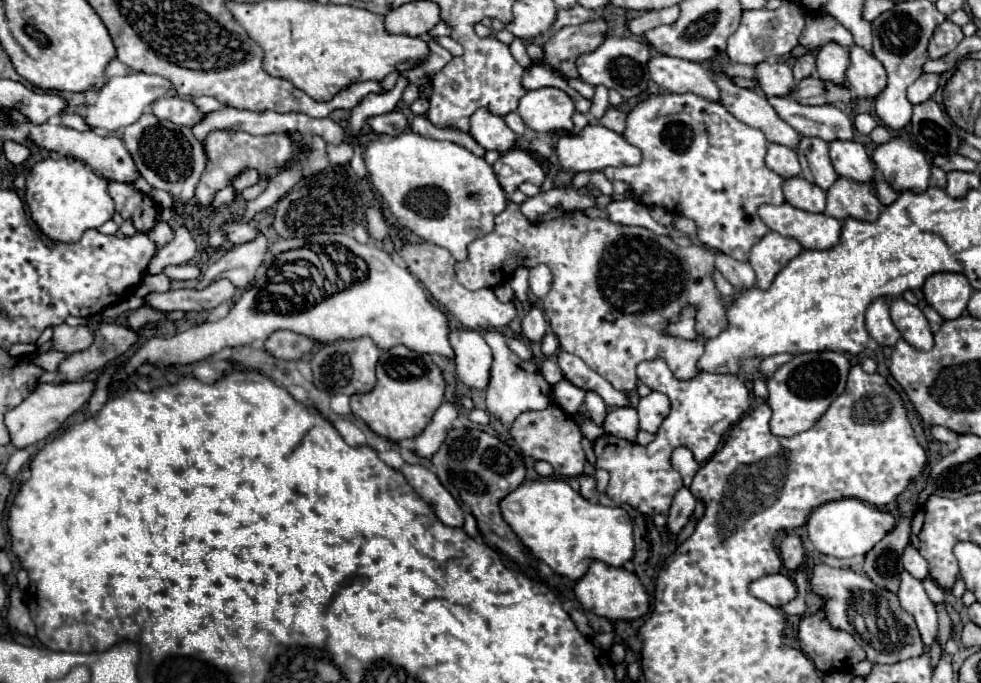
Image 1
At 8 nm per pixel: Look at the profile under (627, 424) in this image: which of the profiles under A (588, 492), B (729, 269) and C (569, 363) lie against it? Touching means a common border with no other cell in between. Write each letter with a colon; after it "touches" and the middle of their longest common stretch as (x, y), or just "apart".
A: apart
B: apart
C: touches (618, 406)

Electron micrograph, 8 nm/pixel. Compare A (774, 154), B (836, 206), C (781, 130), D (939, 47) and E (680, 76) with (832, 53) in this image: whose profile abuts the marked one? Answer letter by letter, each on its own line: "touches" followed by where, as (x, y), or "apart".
A: apart
B: apart
C: apart
D: apart
E: apart

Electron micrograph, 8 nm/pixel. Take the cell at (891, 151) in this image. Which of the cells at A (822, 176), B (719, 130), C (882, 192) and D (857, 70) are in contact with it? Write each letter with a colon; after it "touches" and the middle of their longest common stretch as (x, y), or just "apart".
A: apart
B: apart
C: touches (888, 183)
D: apart

